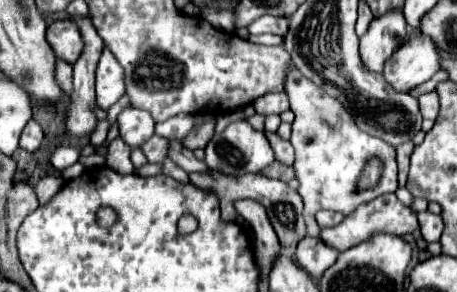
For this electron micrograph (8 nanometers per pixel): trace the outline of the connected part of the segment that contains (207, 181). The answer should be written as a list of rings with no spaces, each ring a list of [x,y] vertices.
[[[212,171],[212,175],[200,175],[200,173],[192,173],[190,175],[190,181],[196,185],[196,187],[202,187],[202,189],[212,189],[218,199],[220,199],[220,210],[223,221],[230,222],[235,221],[237,212],[234,208],[234,201],[238,199],[252,199],[252,201],[258,201],[260,205],[264,205],[268,217],[270,217],[270,223],[282,243],[284,249],[290,249],[290,247],[296,247],[296,243],[304,237],[304,219],[302,219],[302,199],[298,195],[298,191],[290,189],[286,183],[278,181],[278,179],[268,179],[260,173],[256,175],[220,175],[216,171]]]

